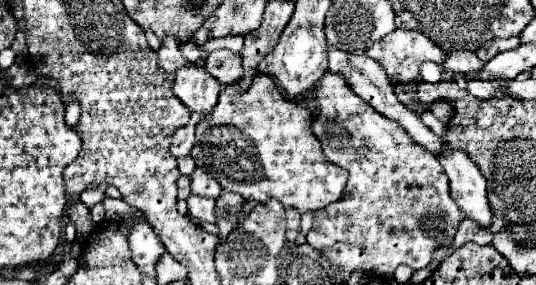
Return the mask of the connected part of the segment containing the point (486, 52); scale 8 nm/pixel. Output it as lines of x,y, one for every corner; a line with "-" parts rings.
518,36
516,38
506,38
506,40
498,40
496,38
496,40
488,40
484,46
480,46
476,50
476,54
478,54
478,58
482,62
486,62
486,60
492,60
496,54
500,54
504,50
512,50
516,46
520,46
520,38

